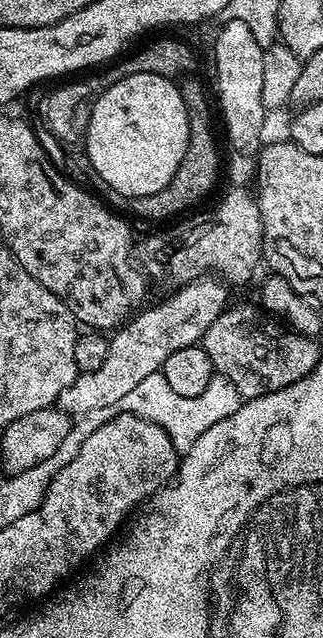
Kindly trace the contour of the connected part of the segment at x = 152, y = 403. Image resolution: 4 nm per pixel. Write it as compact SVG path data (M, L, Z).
M157 371L139 382L139 385L136 385L127 397L123 397L116 407L96 409L95 412L80 416L80 434L87 436L95 433L99 425L111 421L119 412L138 415L140 419L147 419L150 423L162 427L169 434L174 449L184 453L192 449L195 441L199 441L199 437L203 437L203 433L211 429L211 425L223 421L223 417L231 417L231 413L238 411L242 402L241 394L237 392L235 385L231 385L231 381L222 375L213 374L211 385L207 385L207 389L199 393L199 397L181 397L179 393L175 393L175 389L171 389L171 385L167 385L167 377Z

